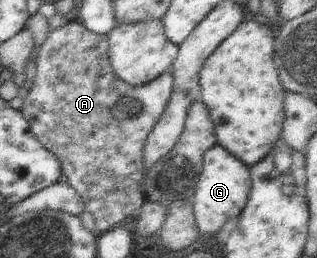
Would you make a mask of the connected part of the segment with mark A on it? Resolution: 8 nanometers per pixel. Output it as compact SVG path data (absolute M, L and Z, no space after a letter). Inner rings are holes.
M70 20L66 26L50 32L40 46L36 57L37 76L34 86L25 96L22 116L27 120L30 132L39 143L49 150L62 165L62 172L95 219L95 234L103 235L122 225L129 216L135 215L144 204L142 180L145 172L143 148L157 122L171 101L174 90L172 69L161 74L147 85L133 87L120 80L111 69L108 56L108 36L89 31L78 20Z

